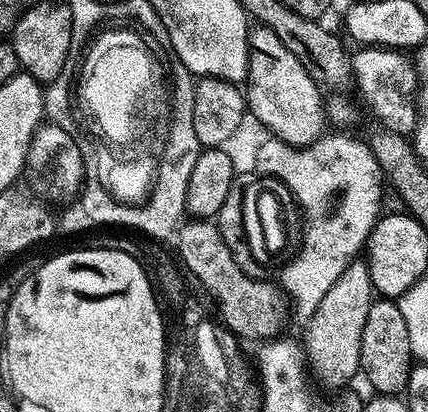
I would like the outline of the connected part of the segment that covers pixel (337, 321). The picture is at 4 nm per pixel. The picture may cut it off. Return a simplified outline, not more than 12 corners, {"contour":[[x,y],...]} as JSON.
{"contour":[[368,264],[348,265],[306,322],[303,352],[325,389],[360,372],[375,300]]}

